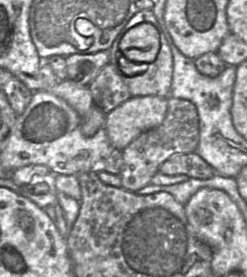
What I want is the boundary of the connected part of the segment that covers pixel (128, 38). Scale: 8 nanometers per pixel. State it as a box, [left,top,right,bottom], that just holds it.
[119,23,160,64]

